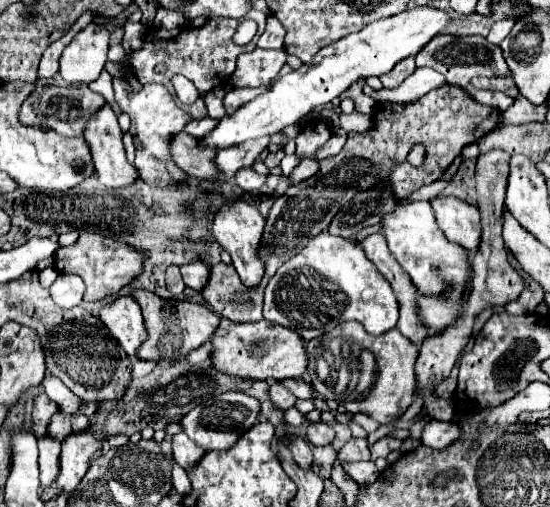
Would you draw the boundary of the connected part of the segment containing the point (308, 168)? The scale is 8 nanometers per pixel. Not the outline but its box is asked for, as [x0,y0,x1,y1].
[289,160,319,184]

